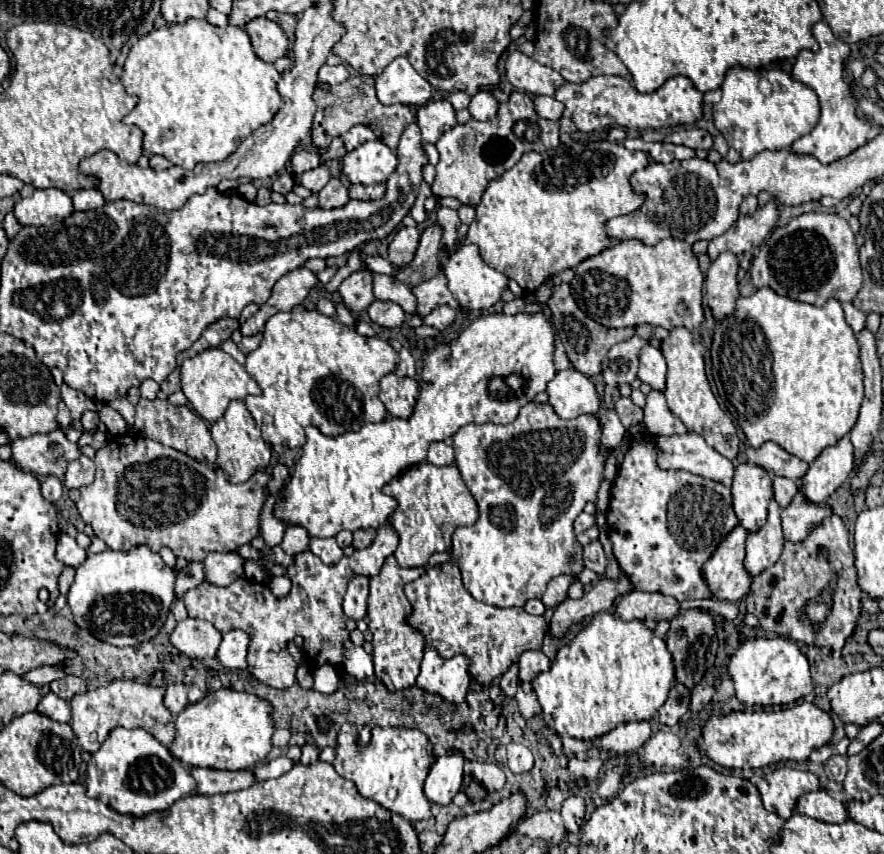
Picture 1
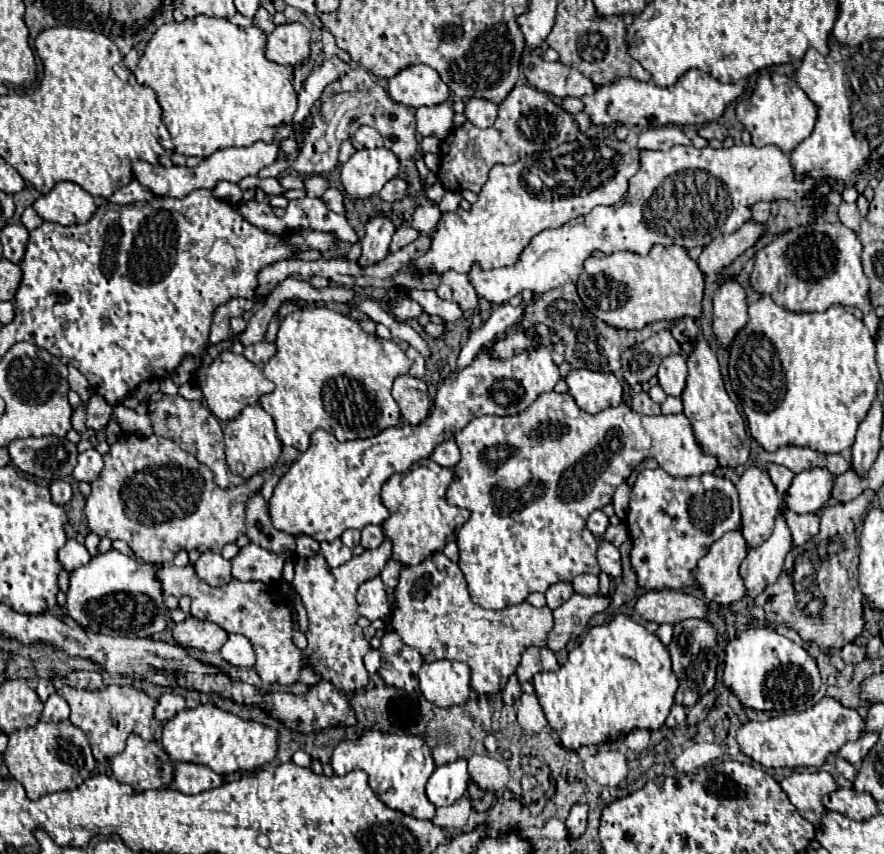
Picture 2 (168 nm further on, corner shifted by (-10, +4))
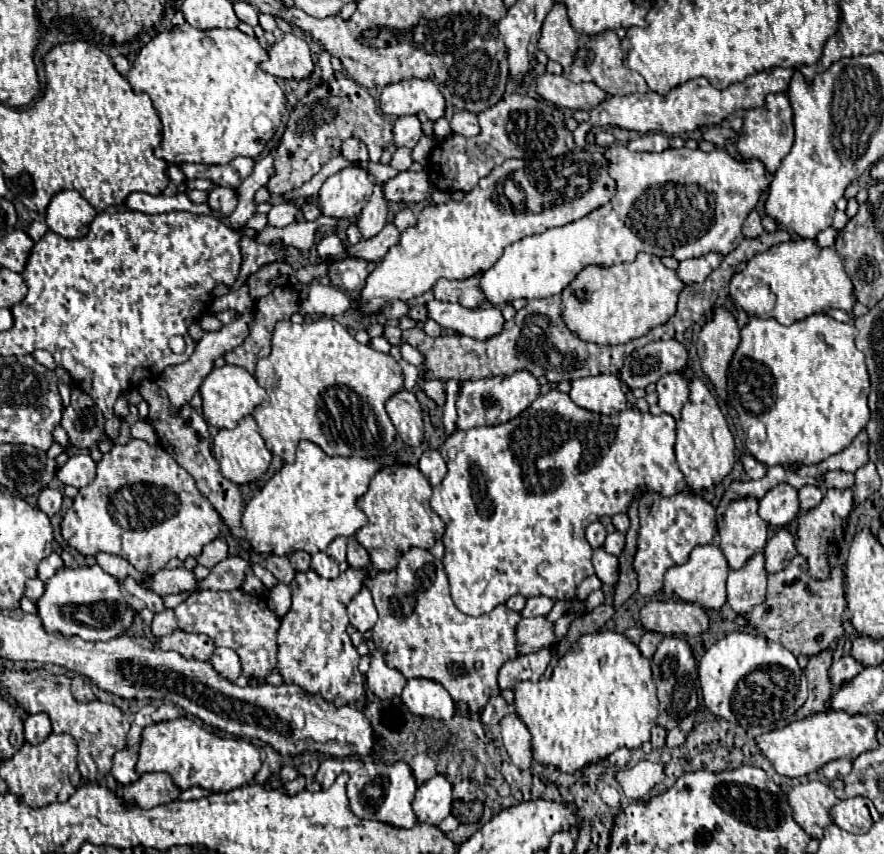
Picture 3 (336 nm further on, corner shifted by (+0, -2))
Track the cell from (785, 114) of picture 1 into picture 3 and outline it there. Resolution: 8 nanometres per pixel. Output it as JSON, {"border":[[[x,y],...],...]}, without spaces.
{"border":[[[769,94],[765,104],[745,112],[745,122],[737,140],[737,152],[743,160],[759,160],[767,174],[773,174],[793,146],[793,110],[785,94]]]}

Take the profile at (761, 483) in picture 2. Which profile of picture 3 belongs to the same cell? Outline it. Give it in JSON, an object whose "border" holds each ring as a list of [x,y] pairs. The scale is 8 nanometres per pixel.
{"border":[[[737,498],[729,504],[719,526],[719,548],[729,568],[739,570],[755,554],[765,550],[767,522],[757,514],[757,498]]]}

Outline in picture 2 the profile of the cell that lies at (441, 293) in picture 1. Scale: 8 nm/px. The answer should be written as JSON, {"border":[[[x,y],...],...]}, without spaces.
{"border":[[[455,270],[443,272],[441,284],[435,292],[441,300],[449,300],[449,302],[459,304],[461,310],[471,310],[479,302],[477,292],[473,290],[473,286],[467,280],[467,274],[459,274]]]}

